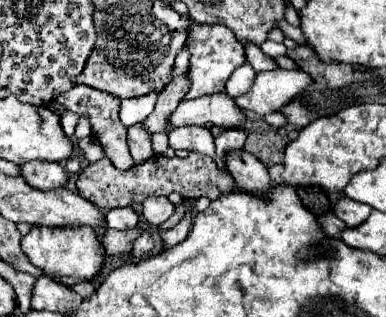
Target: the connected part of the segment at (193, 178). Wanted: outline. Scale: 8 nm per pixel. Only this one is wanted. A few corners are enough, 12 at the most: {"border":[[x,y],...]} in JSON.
{"border":[[151,156],[129,170],[89,164],[77,192],[105,212],[149,196],[235,192],[215,160]]}

